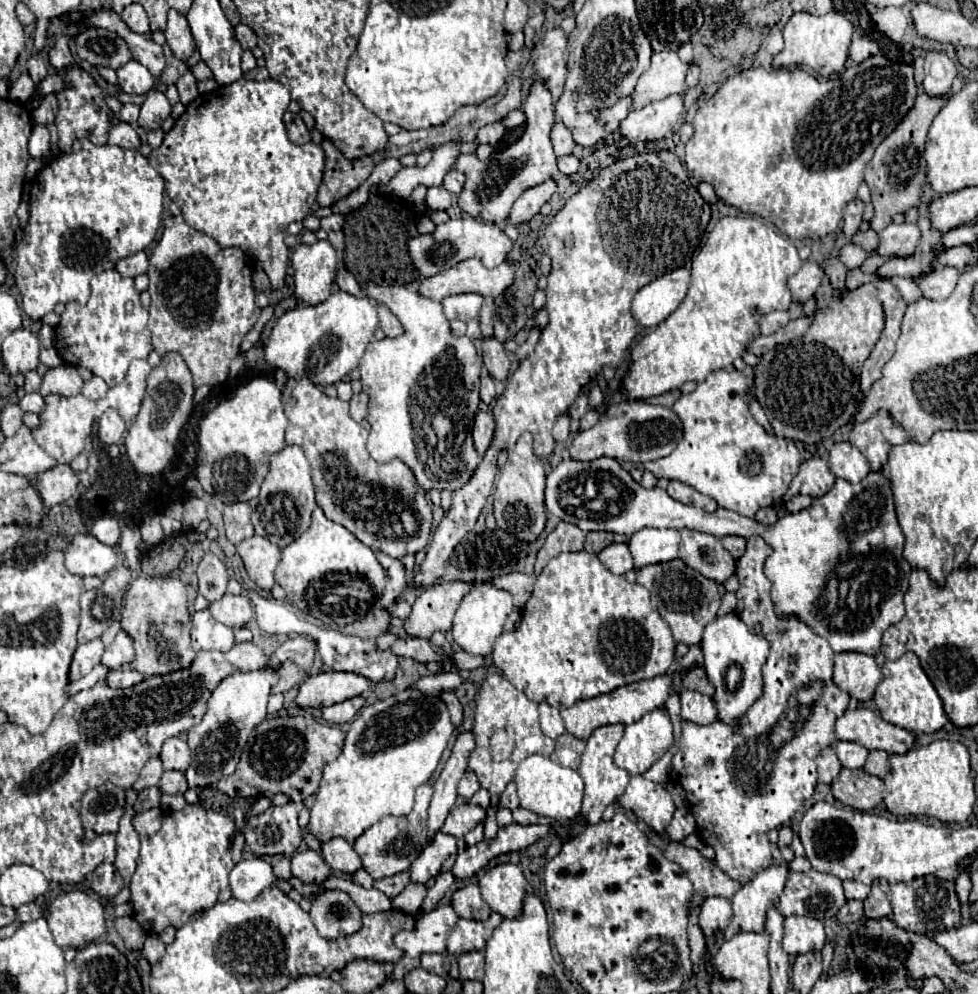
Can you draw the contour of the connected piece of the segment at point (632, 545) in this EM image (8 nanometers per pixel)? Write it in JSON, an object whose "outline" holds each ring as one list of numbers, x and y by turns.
{"outline":[[645,527,637,531,629,541,629,551,635,561,635,571,653,565,665,563,677,557,679,549,679,531,677,529,653,529]]}

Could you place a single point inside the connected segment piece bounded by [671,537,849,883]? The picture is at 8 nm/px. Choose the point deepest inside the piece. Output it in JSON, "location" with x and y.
{"location":[742,780]}

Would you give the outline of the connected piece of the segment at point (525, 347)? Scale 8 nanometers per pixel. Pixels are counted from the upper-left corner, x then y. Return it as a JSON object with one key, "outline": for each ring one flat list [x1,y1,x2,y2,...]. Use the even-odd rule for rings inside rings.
{"outline":[[533,327,533,329,531,329,529,339,527,339,523,345,519,345,519,349,517,349,517,353,515,353,515,355,517,355,519,359,525,359,527,355,531,355,531,353,533,353,533,349,535,349,535,345,537,345,539,335,541,335,541,331,539,331,537,327]]}

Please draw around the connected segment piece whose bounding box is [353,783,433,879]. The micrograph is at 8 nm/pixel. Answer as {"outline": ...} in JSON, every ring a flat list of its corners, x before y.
{"outline":[[429,783,421,785,415,791,413,811,407,817,385,817,357,837,353,847,361,857,363,869,373,879,383,879,383,877,407,871,409,865,419,857,419,853,427,845,427,809,429,809,431,795,433,795,433,787]]}

